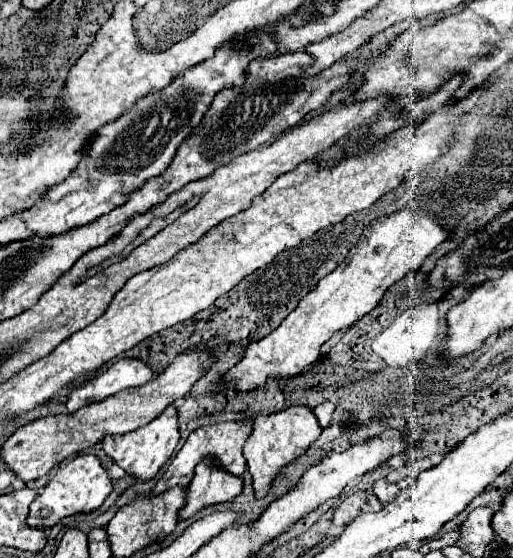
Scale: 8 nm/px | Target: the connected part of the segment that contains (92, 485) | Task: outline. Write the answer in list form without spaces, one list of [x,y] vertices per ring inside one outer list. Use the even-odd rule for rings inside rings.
[[[79,454],[73,460],[61,462],[53,470],[49,484],[43,488],[43,492],[31,504],[31,510],[27,516],[27,526],[45,530],[45,528],[53,528],[65,516],[93,512],[93,510],[101,508],[101,504],[107,500],[107,496],[111,492],[113,492],[113,482],[109,480],[99,458],[91,456],[91,454]]]

